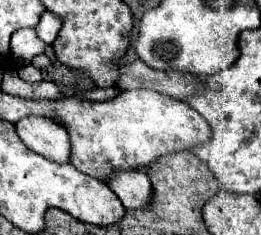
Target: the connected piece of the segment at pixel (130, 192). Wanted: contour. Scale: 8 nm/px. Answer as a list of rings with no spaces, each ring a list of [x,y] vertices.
[[[114,169],[110,177],[106,177],[106,185],[118,195],[126,209],[144,207],[152,197],[152,185],[144,171]]]

